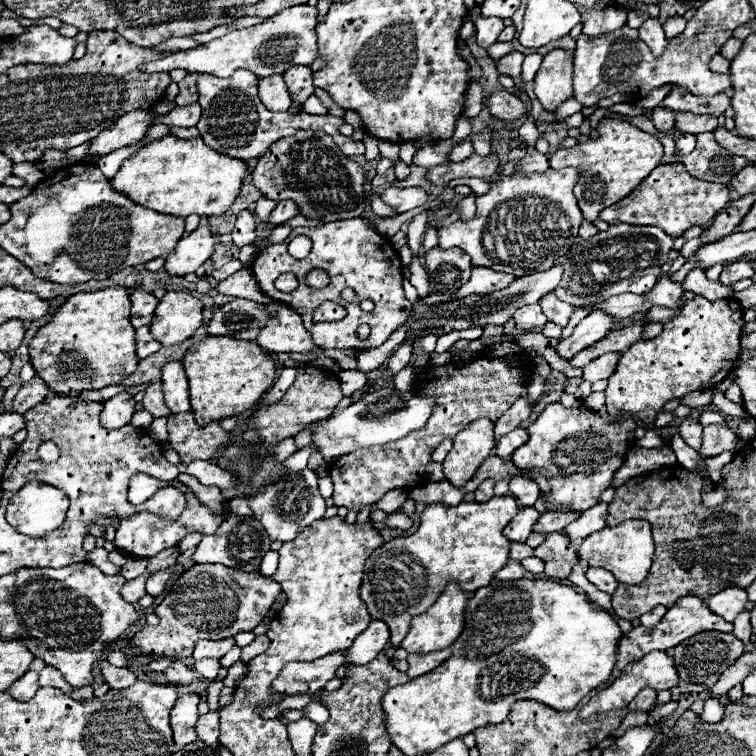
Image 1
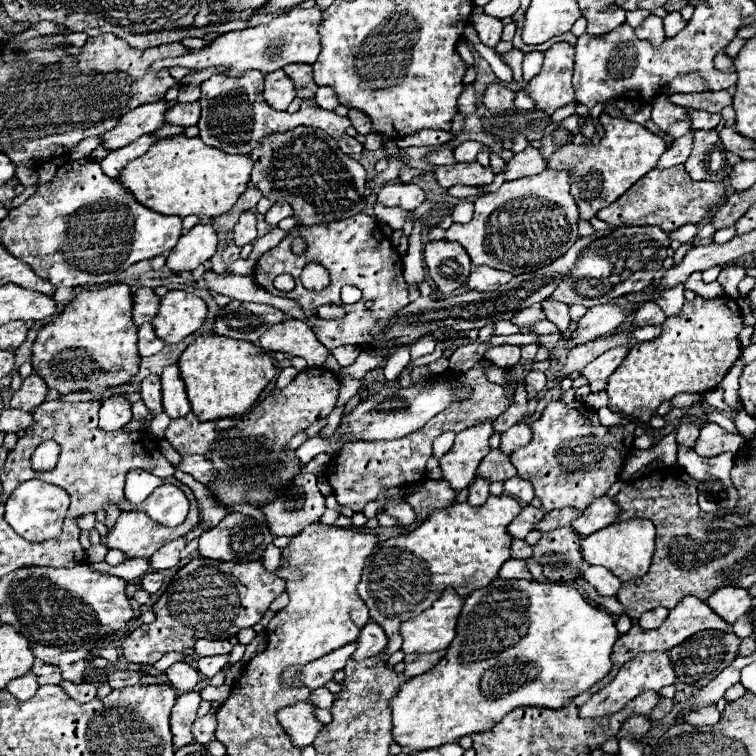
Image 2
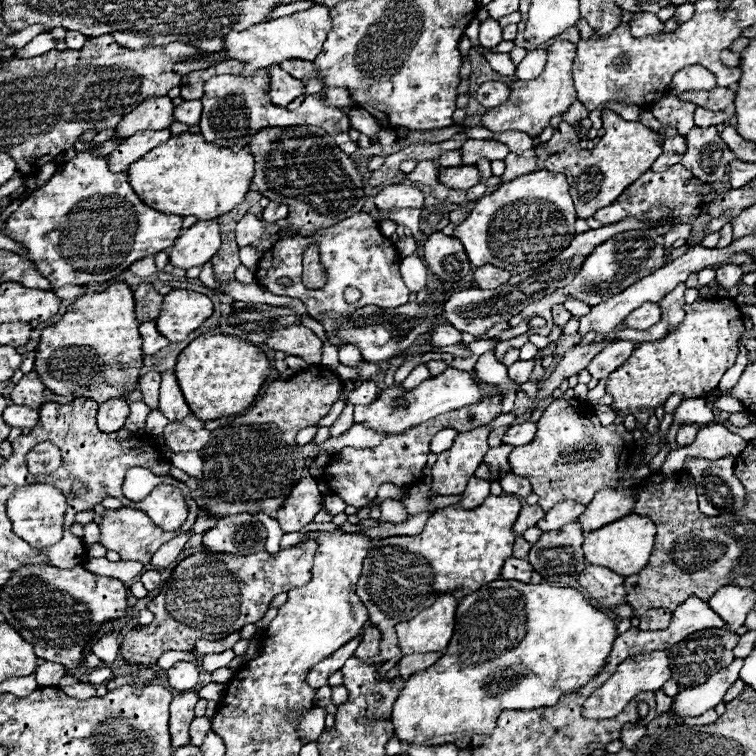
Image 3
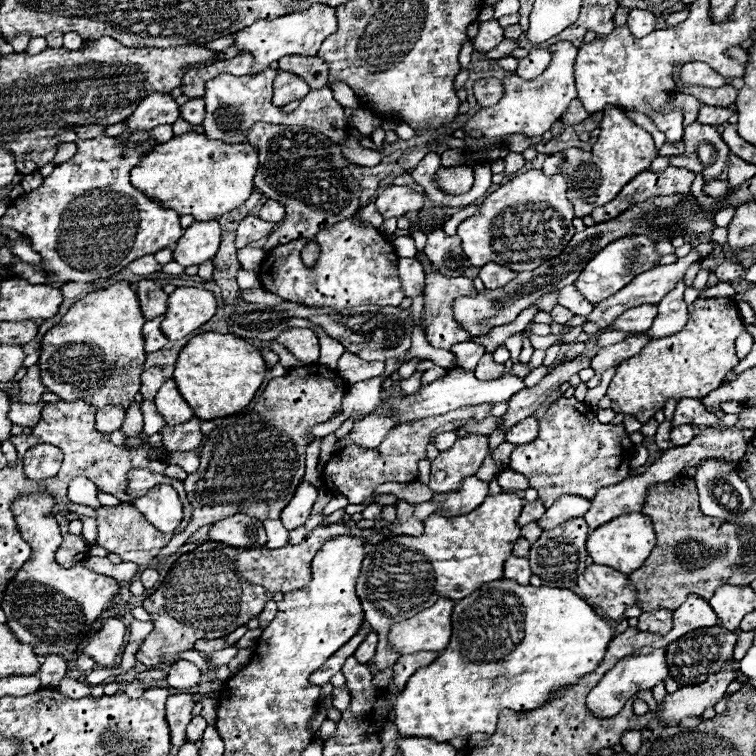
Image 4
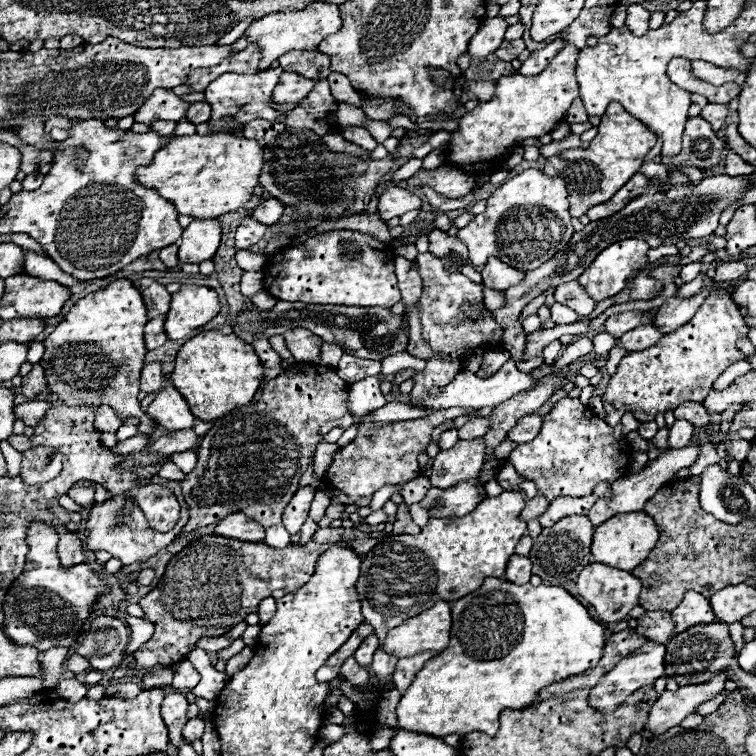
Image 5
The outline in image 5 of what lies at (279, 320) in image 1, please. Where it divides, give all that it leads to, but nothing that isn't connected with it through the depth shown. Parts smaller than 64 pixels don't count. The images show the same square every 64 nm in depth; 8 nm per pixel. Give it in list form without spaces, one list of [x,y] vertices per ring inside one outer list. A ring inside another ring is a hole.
[[[292,328],[284,332],[286,346],[292,352],[296,362],[320,362],[320,348],[322,340],[314,332],[308,332],[306,328]]]

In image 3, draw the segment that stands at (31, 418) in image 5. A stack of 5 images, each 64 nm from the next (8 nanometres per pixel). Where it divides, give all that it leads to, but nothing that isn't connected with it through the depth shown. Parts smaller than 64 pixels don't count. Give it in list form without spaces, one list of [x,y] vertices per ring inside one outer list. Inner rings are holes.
[[[8,406],[4,410],[4,422],[8,426],[18,426],[18,428],[34,428],[38,422],[38,408],[30,408],[30,406]]]

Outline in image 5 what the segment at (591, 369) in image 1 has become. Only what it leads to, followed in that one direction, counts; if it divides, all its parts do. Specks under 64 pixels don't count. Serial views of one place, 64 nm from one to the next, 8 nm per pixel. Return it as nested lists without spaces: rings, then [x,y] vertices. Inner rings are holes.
[[[648,322],[648,324],[640,324],[634,330],[622,334],[620,344],[628,352],[636,352],[636,350],[644,350],[644,348],[654,346],[662,336],[664,336],[664,332],[654,322]]]

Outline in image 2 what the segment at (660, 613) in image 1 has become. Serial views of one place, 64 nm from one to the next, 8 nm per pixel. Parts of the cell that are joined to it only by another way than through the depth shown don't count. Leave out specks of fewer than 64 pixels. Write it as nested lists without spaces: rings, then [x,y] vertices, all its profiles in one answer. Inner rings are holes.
[[[654,608],[654,610],[646,612],[644,616],[640,616],[640,628],[644,628],[644,630],[660,628],[664,624],[664,620],[668,618],[668,614],[670,614],[668,608]]]

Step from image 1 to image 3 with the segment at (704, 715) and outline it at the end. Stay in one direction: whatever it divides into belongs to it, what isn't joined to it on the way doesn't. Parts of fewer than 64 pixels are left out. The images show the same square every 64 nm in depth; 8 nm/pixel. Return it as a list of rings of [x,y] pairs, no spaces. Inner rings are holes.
[[[714,709],[706,711],[704,714],[697,717],[684,717],[684,723],[690,726],[702,726],[712,724],[718,719],[718,715]]]

